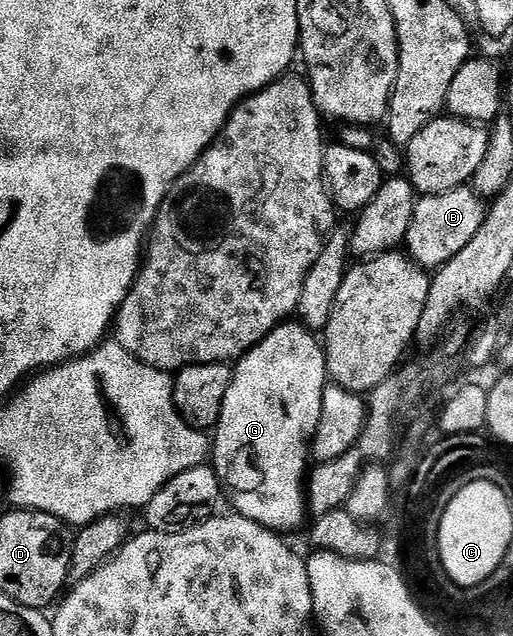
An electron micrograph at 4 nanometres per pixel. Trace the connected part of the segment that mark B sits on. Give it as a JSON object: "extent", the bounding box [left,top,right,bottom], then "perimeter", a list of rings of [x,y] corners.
{"extent":[404,187,488,270],"perimeter":[[[473,187],[457,188],[444,194],[423,196],[415,203],[412,214],[412,226],[408,226],[408,234],[404,241],[405,251],[411,260],[427,270],[443,268],[472,238],[476,238],[476,230],[486,218],[488,204]]]}

